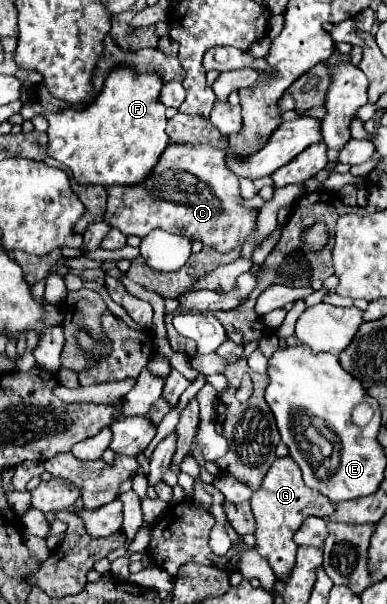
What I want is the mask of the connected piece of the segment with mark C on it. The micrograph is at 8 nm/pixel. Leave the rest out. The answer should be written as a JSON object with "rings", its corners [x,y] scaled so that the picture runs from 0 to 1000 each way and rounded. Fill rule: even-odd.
{"rings":[[[444,238],[413,262],[398,288],[367,308],[284,308],[279,351],[269,358],[326,391],[372,394],[388,381],[419,377],[470,387],[532,411],[594,417],[625,411],[656,384],[672,348],[625,341],[615,291],[579,272],[579,248],[543,242]]]}

